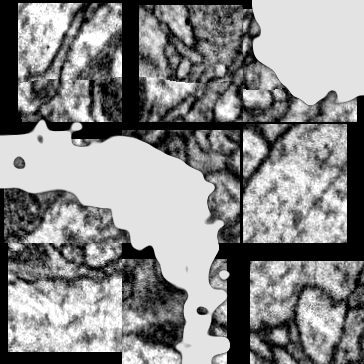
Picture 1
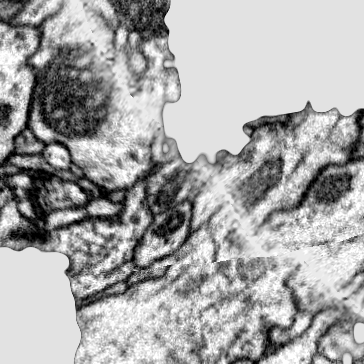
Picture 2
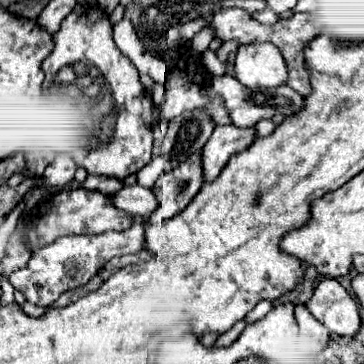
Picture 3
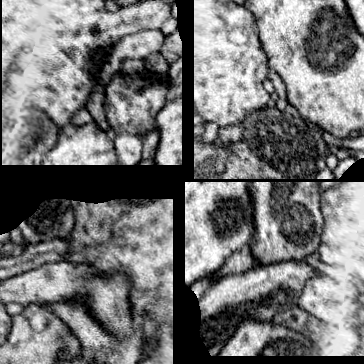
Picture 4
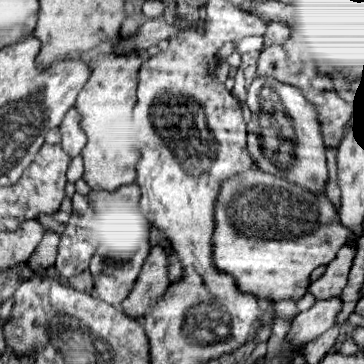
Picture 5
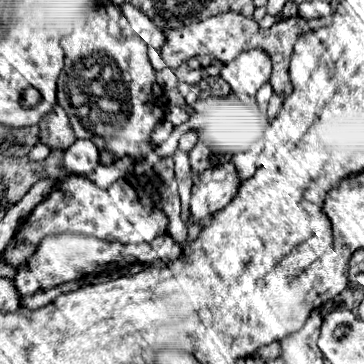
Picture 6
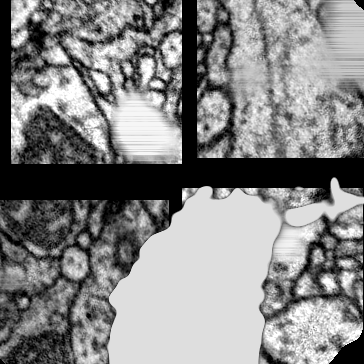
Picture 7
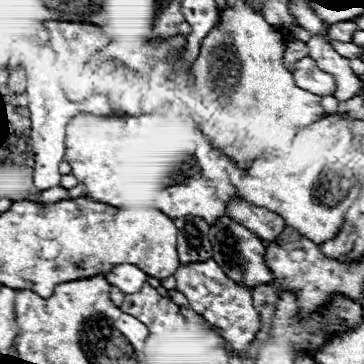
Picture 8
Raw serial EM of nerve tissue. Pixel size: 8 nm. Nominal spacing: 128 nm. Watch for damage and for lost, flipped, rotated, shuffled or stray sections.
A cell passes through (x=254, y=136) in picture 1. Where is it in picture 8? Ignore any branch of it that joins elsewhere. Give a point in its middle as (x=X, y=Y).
(x=237, y=250)

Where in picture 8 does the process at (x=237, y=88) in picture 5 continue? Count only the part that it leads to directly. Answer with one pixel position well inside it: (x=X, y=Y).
(x=48, y=106)

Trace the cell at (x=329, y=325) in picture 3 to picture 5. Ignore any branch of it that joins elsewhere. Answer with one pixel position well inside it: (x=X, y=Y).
(x=191, y=129)

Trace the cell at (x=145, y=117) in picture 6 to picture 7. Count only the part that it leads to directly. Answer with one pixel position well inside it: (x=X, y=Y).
(x=53, y=132)

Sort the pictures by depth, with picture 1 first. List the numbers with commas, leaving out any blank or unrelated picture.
1, 7, 6, 3, 2, 4, 8, 5

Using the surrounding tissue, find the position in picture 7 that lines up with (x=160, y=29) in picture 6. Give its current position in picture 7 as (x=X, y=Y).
(x=91, y=63)

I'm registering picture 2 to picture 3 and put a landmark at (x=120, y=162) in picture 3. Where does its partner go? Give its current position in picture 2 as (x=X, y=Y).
(x=119, y=162)

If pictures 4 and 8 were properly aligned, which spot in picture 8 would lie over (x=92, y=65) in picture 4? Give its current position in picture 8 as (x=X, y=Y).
(x=203, y=318)

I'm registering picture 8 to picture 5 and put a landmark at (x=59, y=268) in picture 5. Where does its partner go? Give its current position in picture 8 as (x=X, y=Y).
(x=248, y=332)

